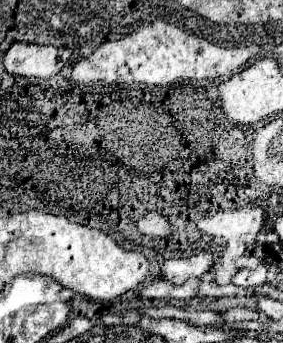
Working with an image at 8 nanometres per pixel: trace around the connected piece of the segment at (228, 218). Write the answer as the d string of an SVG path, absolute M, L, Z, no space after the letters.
M243 206L237 210L215 212L213 216L201 218L197 228L205 234L219 236L229 248L245 250L245 244L253 242L265 222L265 210L261 206Z

